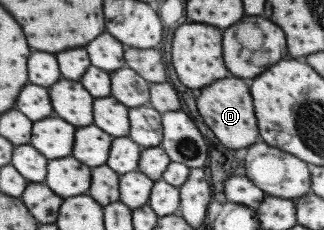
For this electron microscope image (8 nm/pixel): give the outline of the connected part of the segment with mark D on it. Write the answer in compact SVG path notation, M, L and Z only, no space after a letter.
M222 78L212 82L210 86L202 88L202 94L196 100L198 112L204 120L204 124L216 134L218 142L226 148L238 150L238 148L246 148L258 138L256 132L256 120L254 120L254 112L252 112L252 102L250 102L250 94L248 94L248 86L238 80L238 78Z

